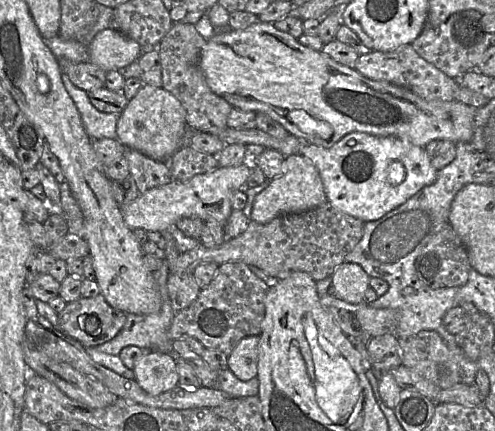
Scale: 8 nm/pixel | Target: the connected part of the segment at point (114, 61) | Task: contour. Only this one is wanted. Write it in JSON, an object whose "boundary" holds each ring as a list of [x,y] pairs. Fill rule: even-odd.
{"boundary":[[[114,29],[99,32],[89,47],[89,62],[105,72],[119,71],[137,61],[141,48],[137,42]]]}

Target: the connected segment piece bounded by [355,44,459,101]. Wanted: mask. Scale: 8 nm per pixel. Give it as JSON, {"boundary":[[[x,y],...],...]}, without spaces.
{"boundary":[[[411,44],[402,45],[388,52],[371,51],[359,55],[355,69],[366,78],[386,81],[427,100],[455,100],[455,92],[459,87],[459,80],[447,76],[433,64],[427,62],[416,53]]]}

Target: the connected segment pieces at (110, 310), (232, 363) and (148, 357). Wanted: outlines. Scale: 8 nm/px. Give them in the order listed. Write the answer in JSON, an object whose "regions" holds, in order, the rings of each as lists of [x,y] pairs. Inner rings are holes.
{"regions":[[[[100,293],[92,298],[80,297],[66,303],[58,314],[59,326],[63,333],[78,341],[83,347],[97,347],[113,339],[126,322],[126,313],[113,308]]],[[[260,336],[243,338],[228,356],[229,370],[241,381],[249,381],[258,374]]],[[[145,351],[132,370],[134,380],[151,396],[171,391],[179,383],[177,359],[172,354]]]]}

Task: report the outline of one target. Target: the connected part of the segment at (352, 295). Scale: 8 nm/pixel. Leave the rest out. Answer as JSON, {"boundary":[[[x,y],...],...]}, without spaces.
{"boundary":[[[343,262],[331,277],[336,296],[351,304],[365,302],[365,292],[370,286],[370,276],[360,265]]]}

